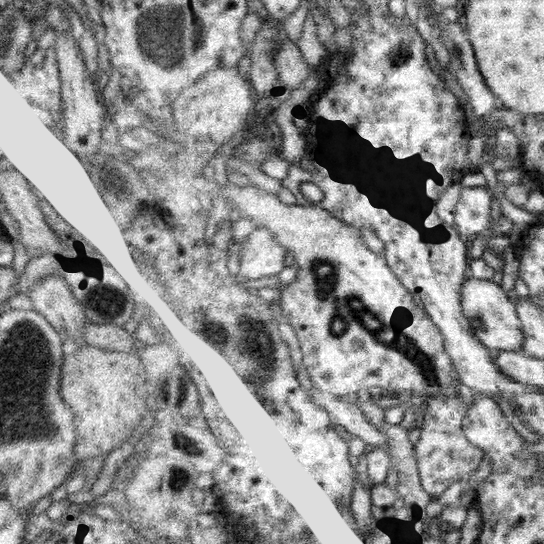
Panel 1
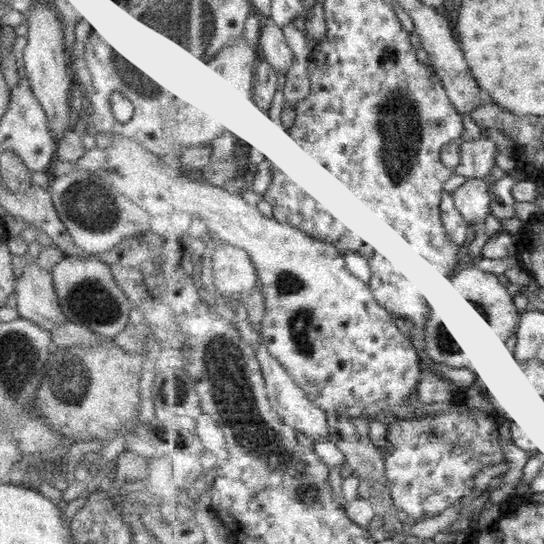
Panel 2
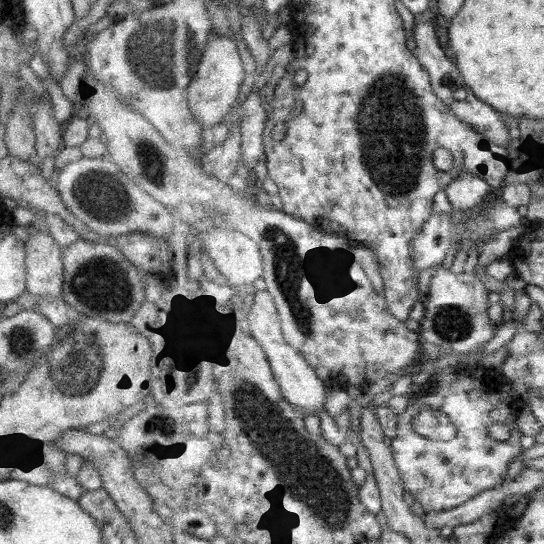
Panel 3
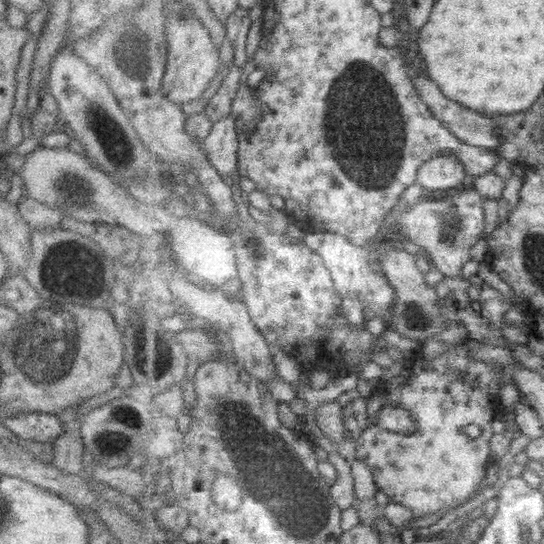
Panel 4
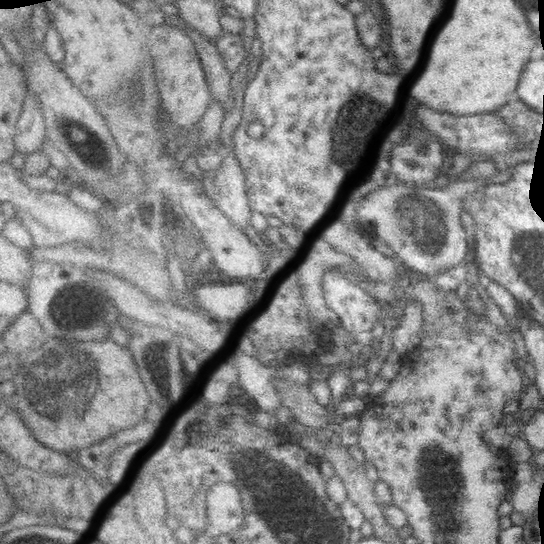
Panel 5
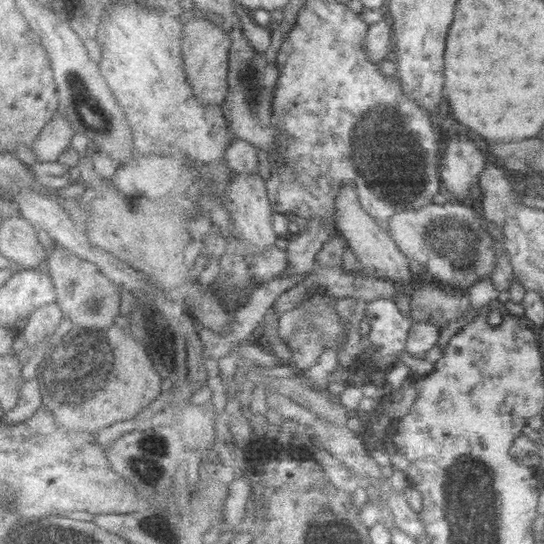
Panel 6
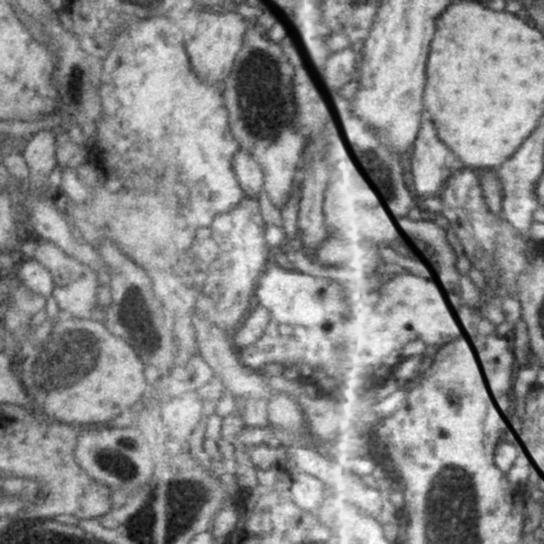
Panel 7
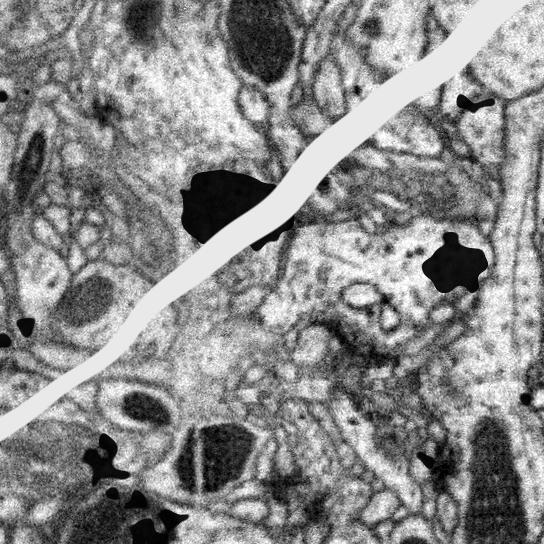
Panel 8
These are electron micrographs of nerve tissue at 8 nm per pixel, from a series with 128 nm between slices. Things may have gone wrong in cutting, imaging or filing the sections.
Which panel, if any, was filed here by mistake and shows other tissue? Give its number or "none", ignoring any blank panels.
none

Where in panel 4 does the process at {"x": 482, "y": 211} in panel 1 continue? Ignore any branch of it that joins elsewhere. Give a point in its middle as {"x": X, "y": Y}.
{"x": 446, "y": 174}

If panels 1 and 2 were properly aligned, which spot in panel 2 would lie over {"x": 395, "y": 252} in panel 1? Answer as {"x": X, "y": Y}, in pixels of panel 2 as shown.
{"x": 376, "y": 269}

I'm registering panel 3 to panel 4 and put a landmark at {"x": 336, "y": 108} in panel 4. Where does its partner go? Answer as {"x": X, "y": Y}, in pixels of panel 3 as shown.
{"x": 363, "y": 112}

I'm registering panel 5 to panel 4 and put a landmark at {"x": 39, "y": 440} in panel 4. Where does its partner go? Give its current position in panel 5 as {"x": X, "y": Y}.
{"x": 67, "y": 488}

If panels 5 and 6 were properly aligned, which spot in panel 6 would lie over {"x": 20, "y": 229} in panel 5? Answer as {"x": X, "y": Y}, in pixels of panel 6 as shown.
{"x": 43, "y": 223}

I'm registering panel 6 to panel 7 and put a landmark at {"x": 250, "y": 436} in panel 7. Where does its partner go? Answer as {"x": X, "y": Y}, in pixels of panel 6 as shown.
{"x": 267, "y": 429}

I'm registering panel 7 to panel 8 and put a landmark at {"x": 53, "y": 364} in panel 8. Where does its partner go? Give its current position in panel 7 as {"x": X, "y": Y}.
{"x": 30, "y": 417}

